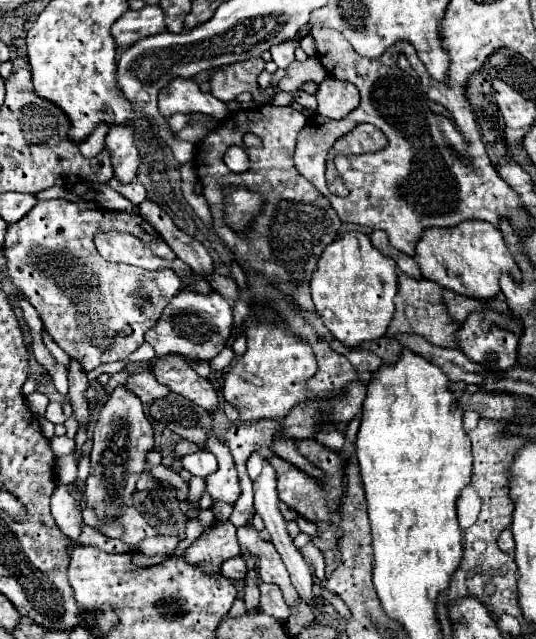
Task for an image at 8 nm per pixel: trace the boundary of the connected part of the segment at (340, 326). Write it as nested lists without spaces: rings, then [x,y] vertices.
[[[357,230],[345,232],[341,238],[331,242],[323,250],[323,254],[317,262],[317,270],[313,272],[313,278],[311,278],[311,298],[315,302],[317,314],[323,318],[323,324],[331,330],[331,334],[347,346],[371,342],[375,338],[381,338],[387,332],[387,326],[395,312],[395,304],[393,304],[395,294],[397,294],[397,264],[395,264],[395,260],[389,256],[383,256],[371,244],[369,236],[363,232],[357,232]]]

